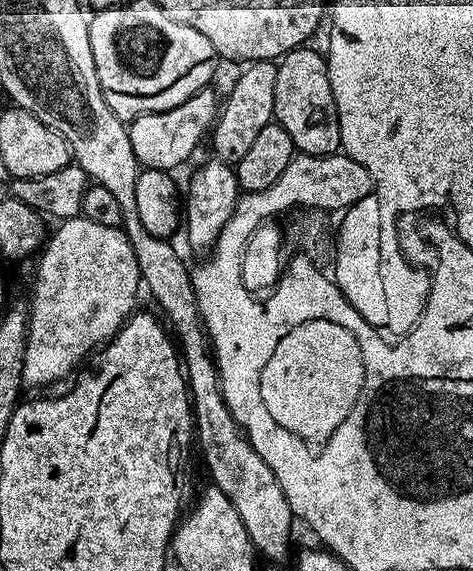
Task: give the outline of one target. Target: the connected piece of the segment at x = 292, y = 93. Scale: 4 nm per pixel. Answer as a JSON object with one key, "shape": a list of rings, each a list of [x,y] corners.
{"shape":[[[312,46],[297,47],[282,55],[275,77],[275,109],[273,118],[287,129],[294,148],[303,155],[336,155],[341,151],[339,113],[335,93],[329,80],[329,65],[324,54],[312,51]]]}

